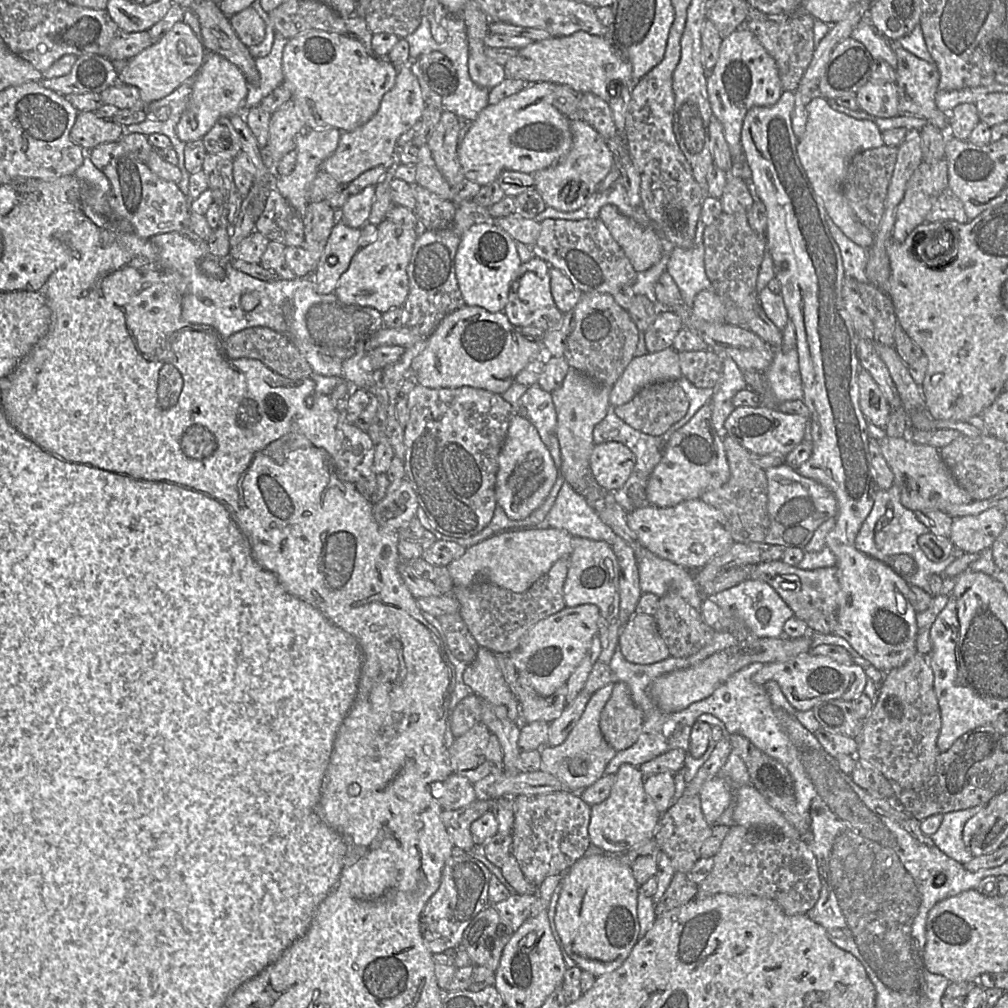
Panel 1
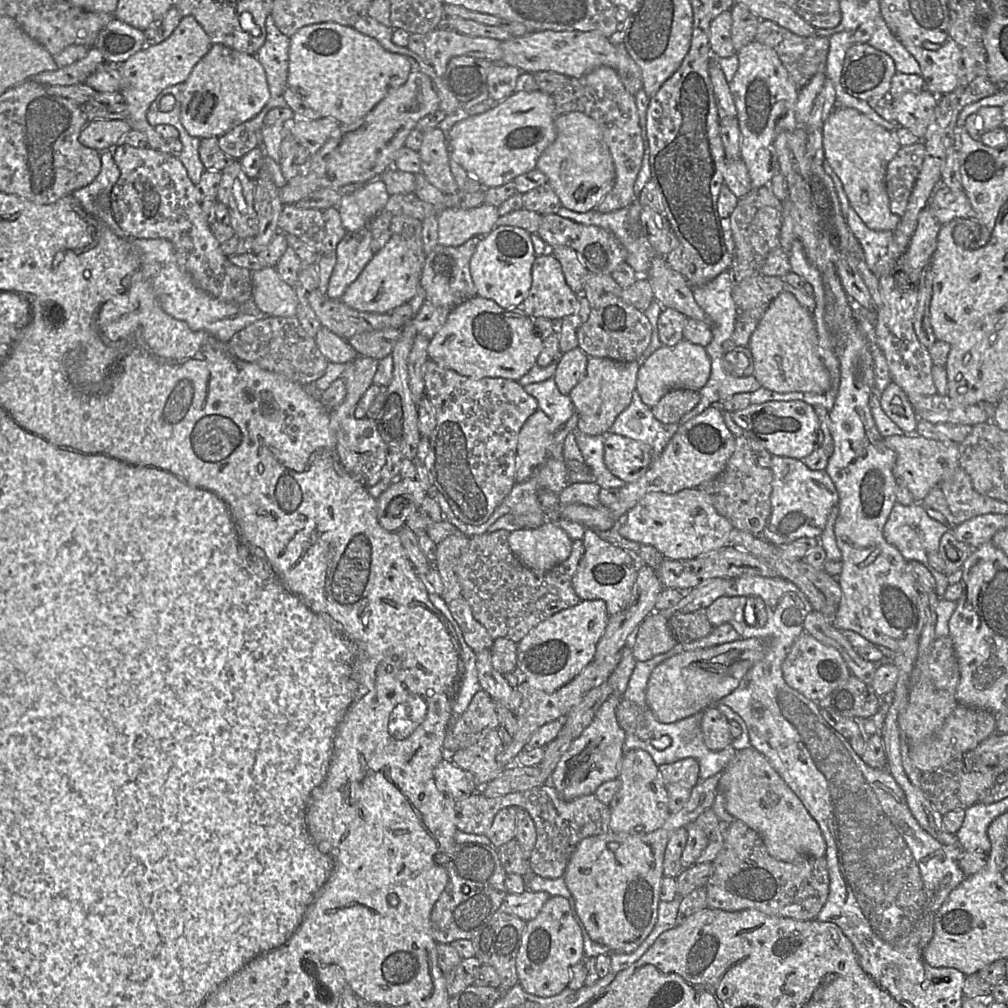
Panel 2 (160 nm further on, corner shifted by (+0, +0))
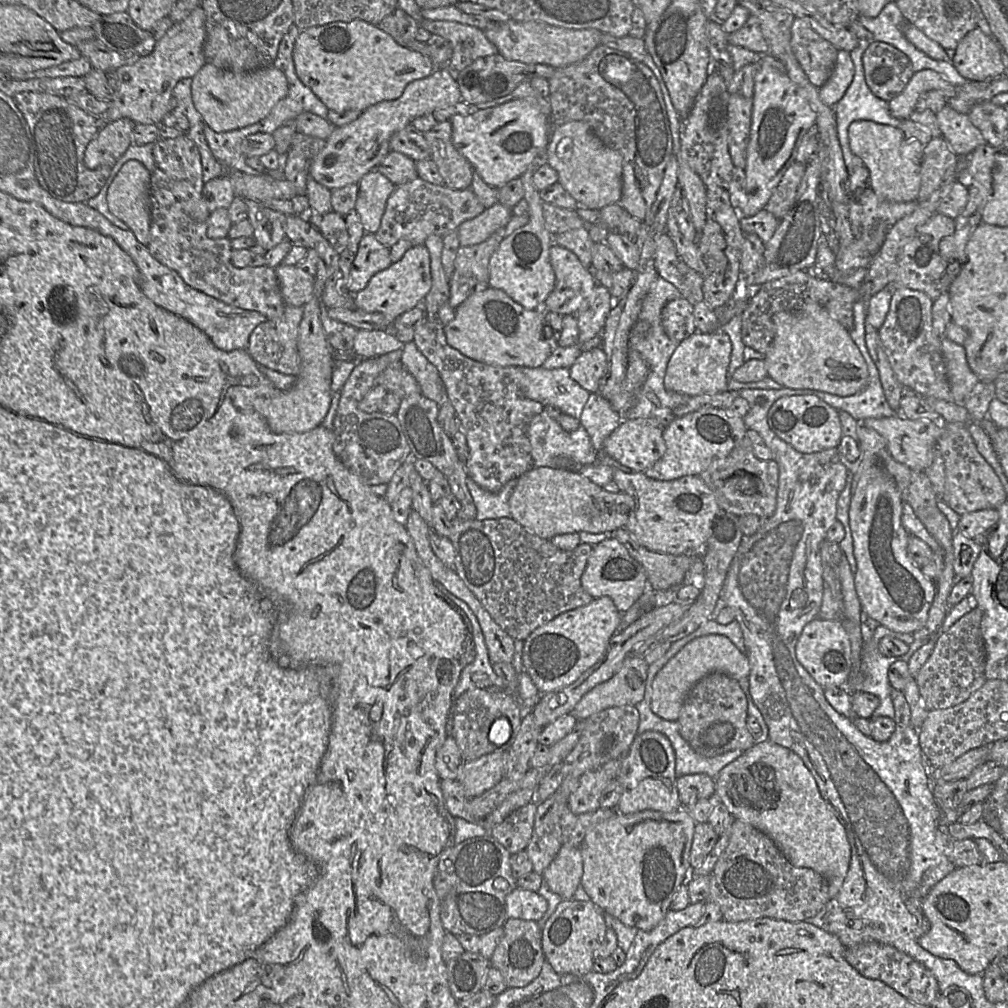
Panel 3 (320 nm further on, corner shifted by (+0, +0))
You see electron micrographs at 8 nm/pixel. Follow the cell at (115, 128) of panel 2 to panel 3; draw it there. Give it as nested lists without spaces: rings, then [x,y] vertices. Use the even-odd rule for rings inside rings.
[[[128,118],[103,124],[86,147],[85,166],[90,170],[103,165],[112,168],[133,144],[134,125],[135,123]]]

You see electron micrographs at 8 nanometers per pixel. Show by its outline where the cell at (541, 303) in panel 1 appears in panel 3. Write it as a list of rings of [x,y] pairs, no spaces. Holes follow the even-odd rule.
[[[557,244],[551,246],[549,257],[555,285],[543,306],[562,316],[576,315],[597,283],[594,271],[583,266],[573,252]]]

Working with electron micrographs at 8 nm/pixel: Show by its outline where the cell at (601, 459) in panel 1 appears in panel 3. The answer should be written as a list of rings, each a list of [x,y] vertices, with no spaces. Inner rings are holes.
[[[624,419],[606,439],[604,451],[631,472],[645,472],[665,453],[663,432],[657,419]]]

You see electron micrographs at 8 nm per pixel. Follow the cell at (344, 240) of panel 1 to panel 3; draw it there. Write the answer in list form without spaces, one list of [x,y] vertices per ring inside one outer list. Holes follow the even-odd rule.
[[[365,233],[351,266],[347,290],[352,294],[363,290],[376,273],[387,269],[391,264],[390,249],[382,245],[374,234]]]

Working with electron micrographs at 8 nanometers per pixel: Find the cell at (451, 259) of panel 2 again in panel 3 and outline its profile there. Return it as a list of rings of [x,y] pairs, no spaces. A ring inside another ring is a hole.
[[[498,229],[480,244],[460,247],[454,261],[454,272],[465,277],[475,277],[479,281],[479,291],[489,287],[489,262],[497,250],[505,232]]]

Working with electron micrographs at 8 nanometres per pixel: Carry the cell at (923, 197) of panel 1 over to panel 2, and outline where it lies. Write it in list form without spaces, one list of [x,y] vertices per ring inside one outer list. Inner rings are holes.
[[[929,206],[920,212],[909,245],[898,260],[898,269],[905,271],[913,284],[919,283],[924,268],[930,264],[935,250],[933,237],[938,237],[941,226]]]

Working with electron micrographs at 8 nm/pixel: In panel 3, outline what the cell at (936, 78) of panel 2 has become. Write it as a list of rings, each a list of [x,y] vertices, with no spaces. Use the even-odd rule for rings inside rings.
[[[975,28],[950,51],[949,61],[969,81],[985,81],[1001,77],[1005,71],[1003,50],[989,33]]]

